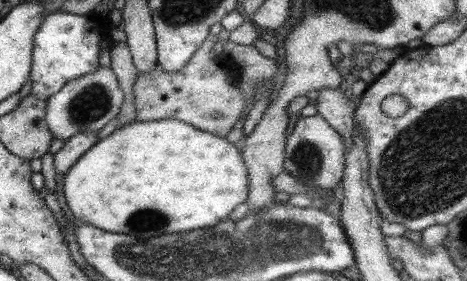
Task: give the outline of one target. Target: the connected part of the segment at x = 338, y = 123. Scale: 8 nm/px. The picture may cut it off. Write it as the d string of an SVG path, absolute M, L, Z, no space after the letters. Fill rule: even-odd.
M337 86L319 89L316 100L317 113L341 135L348 152L354 142L354 127L357 125L354 115L356 109L351 106L350 99Z

